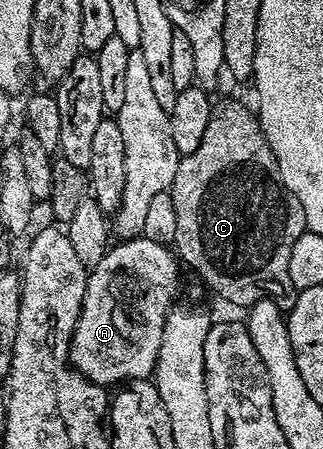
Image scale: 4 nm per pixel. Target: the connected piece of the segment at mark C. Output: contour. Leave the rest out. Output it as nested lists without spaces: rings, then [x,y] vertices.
[[[221,100],[212,105],[207,128],[199,146],[177,161],[171,195],[175,202],[175,252],[180,263],[201,275],[201,280],[229,304],[248,310],[260,300],[274,300],[282,310],[293,307],[298,289],[291,282],[287,265],[291,246],[306,232],[299,198],[283,186],[279,166],[261,129],[257,113],[241,100]]]

